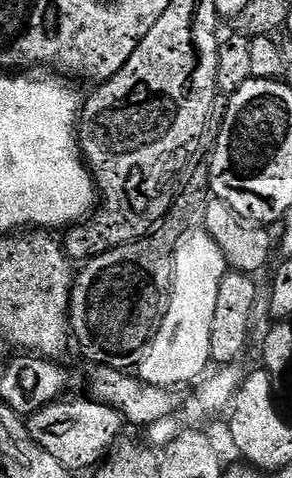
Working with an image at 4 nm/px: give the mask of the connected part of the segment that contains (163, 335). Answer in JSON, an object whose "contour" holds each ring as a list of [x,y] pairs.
{"contour":[[[192,229],[178,241],[174,249],[174,280],[170,287],[170,303],[161,328],[136,367],[137,377],[145,385],[189,387],[207,373],[206,365],[212,362],[212,315],[216,312],[216,300],[220,296],[220,280],[224,280],[227,272],[224,252],[220,252],[220,244],[216,244],[216,240],[212,240],[206,230]]]}

